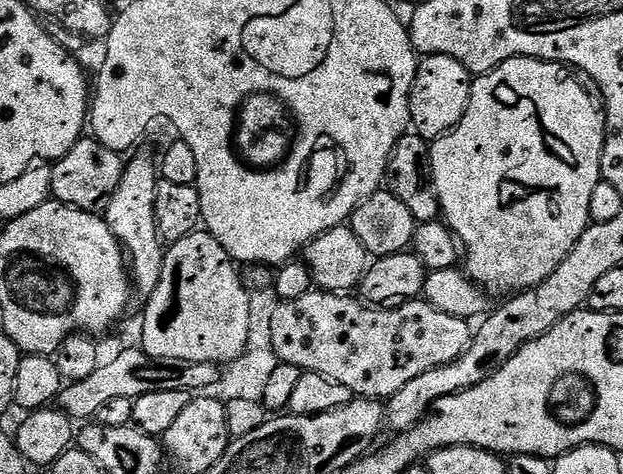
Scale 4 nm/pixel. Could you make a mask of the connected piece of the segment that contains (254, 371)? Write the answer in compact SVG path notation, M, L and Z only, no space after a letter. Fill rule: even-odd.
M269 290L251 294L248 317L248 343L245 345L245 350L240 359L231 362L225 368L216 383L200 389L198 391L199 396L216 399L224 403L233 400L262 401L265 385L269 382L269 377L272 376L280 363L275 353L275 347L272 344L272 318L276 315L278 302L277 296Z

